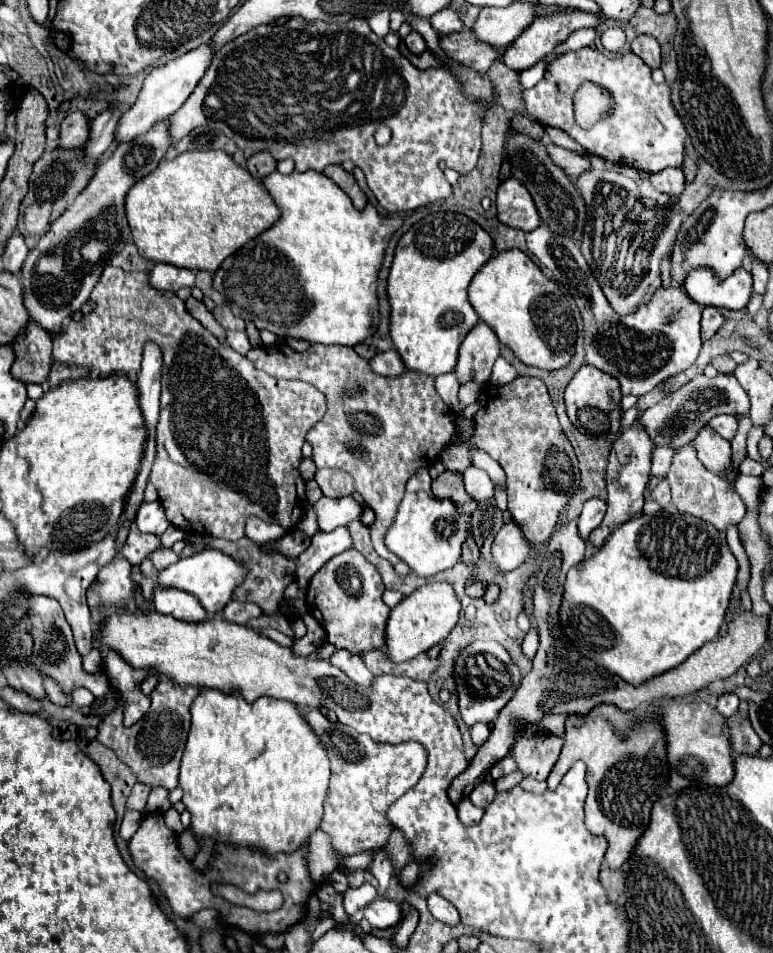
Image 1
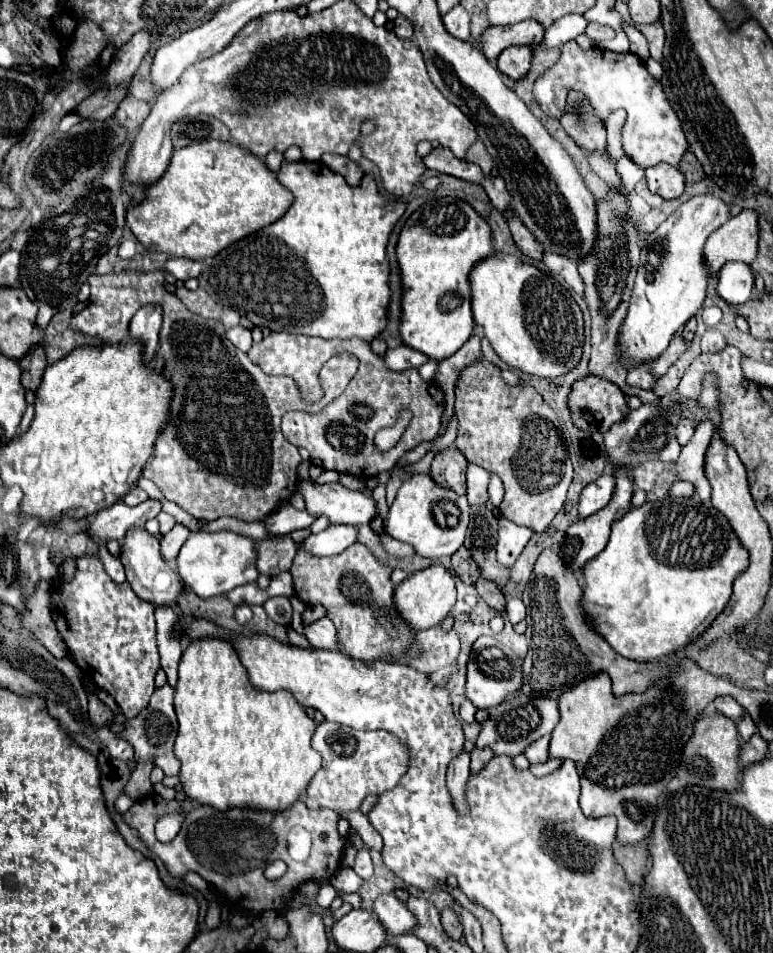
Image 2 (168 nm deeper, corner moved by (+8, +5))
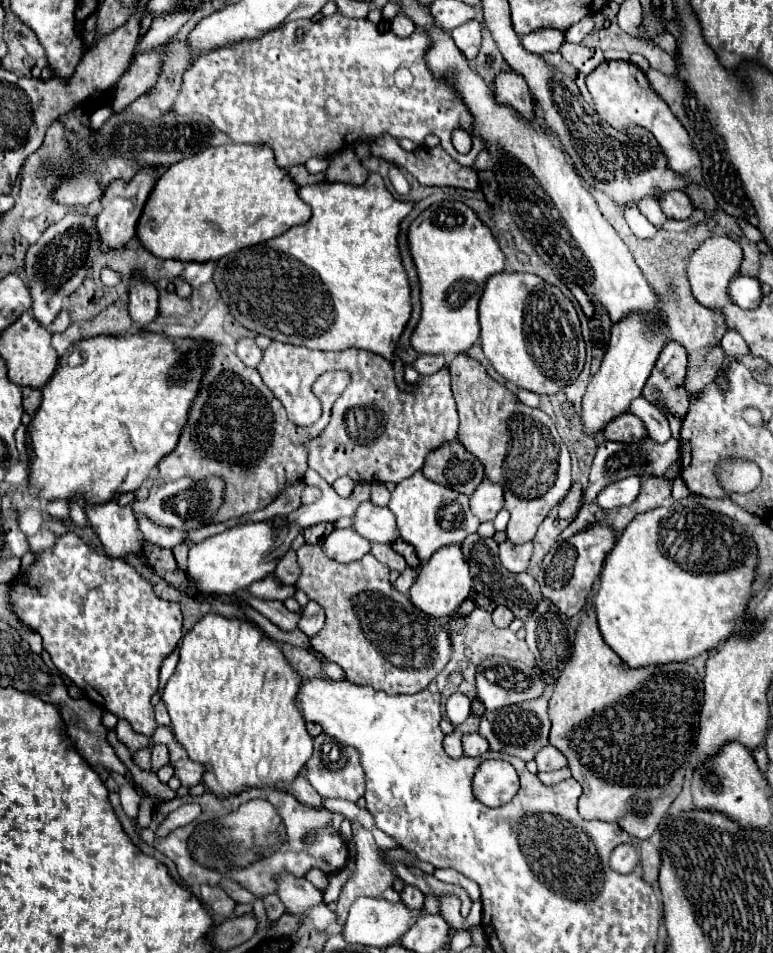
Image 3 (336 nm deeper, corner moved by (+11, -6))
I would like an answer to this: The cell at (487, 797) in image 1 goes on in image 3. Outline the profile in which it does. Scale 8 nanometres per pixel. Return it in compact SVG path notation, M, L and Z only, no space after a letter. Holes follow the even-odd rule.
M466 734L462 738L462 746L464 746L464 756L470 758L478 758L484 752L488 752L488 742L480 734Z

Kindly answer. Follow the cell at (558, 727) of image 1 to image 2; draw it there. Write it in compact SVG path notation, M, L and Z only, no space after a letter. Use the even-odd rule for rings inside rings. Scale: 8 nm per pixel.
M517 693L515 697L507 699L505 703L499 703L489 709L489 717L481 723L481 733L477 737L477 745L479 747L489 745L493 749L493 753L503 753L503 755L515 757L515 755L523 753L539 737L551 733L551 729L555 729L557 723L559 723L559 707L557 707L555 699L549 699L549 697L537 699L537 697L531 697L525 693Z

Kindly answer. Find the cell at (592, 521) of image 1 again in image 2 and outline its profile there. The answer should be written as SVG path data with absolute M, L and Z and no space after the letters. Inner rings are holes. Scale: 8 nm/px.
M605 469L603 475L589 483L583 491L581 491L581 499L579 499L579 515L581 517L589 517L593 513L597 513L599 509L603 509L615 489L615 473L611 469Z

